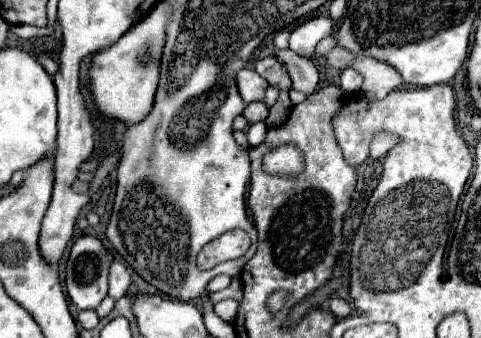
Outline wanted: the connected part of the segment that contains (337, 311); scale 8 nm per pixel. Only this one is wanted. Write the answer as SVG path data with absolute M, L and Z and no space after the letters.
M331 298L329 308L331 308L331 312L333 312L337 318L347 318L347 316L353 312L351 302L347 302L347 300L343 300L343 298Z

